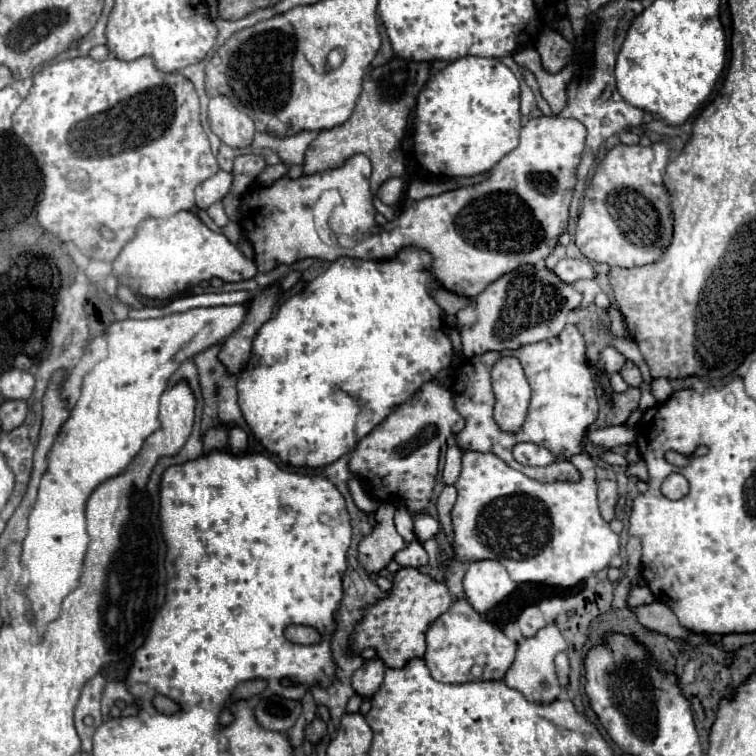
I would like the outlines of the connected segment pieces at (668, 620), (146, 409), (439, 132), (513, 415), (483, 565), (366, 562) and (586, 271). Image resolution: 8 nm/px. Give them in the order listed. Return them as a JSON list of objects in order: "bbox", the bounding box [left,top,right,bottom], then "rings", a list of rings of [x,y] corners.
[{"bbox":[635,603,709,645],"rings":[[[651,603],[651,605],[641,605],[635,609],[637,617],[639,617],[639,623],[645,625],[647,629],[651,631],[657,631],[661,635],[667,635],[671,639],[683,639],[687,641],[689,645],[703,645],[703,643],[709,643],[707,639],[703,639],[701,635],[695,635],[693,631],[685,629],[681,623],[677,627],[677,617],[675,613],[665,605],[665,603]]]},{"bbox":[21,305,245,639],"rings":[[[223,305],[223,307],[197,307],[197,309],[189,309],[189,311],[185,311],[185,313],[171,313],[171,315],[163,315],[163,317],[155,317],[155,319],[123,319],[123,321],[115,321],[115,323],[111,323],[111,325],[107,327],[107,331],[105,331],[105,333],[107,333],[107,357],[101,359],[99,363],[95,363],[95,367],[83,377],[81,397],[79,397],[79,401],[75,403],[75,407],[71,409],[69,419],[63,423],[61,431],[59,431],[59,435],[57,435],[57,439],[55,439],[55,443],[53,443],[53,447],[51,447],[51,451],[49,451],[49,455],[47,455],[47,471],[45,471],[43,477],[41,477],[39,491],[37,491],[37,501],[35,501],[31,513],[29,513],[29,519],[27,519],[29,523],[27,523],[27,535],[25,535],[25,539],[23,539],[21,565],[23,565],[23,567],[27,569],[27,573],[29,573],[29,583],[21,589],[21,593],[23,593],[23,595],[29,599],[29,603],[31,603],[31,605],[29,605],[29,611],[27,611],[27,617],[29,617],[29,621],[37,627],[39,639],[41,639],[41,635],[45,633],[45,627],[47,627],[53,619],[59,617],[63,599],[65,599],[73,589],[79,587],[79,577],[81,577],[81,571],[83,571],[83,559],[85,559],[87,545],[89,545],[89,535],[87,535],[87,527],[85,527],[85,505],[87,505],[89,495],[91,495],[93,489],[95,489],[97,485],[101,485],[103,481],[107,481],[107,479],[111,479],[111,477],[117,477],[117,475],[125,473],[127,465],[129,465],[129,463],[133,461],[133,457],[141,451],[143,441],[145,441],[153,431],[157,431],[157,429],[161,427],[161,423],[159,423],[159,419],[157,419],[157,413],[159,413],[159,399],[161,399],[163,391],[167,389],[167,381],[169,381],[169,377],[177,371],[177,367],[179,367],[183,361],[193,359],[197,353],[209,349],[211,345],[223,343],[223,341],[225,341],[241,323],[243,323],[243,317],[245,317],[245,307],[243,307],[243,305],[229,305],[229,307]]]},{"bbox":[415,57,519,177],"rings":[[[461,57],[435,73],[417,97],[415,157],[427,173],[471,177],[489,171],[519,143],[519,81],[499,59]]]},{"bbox":[491,357,531,433],"rings":[[[501,357],[491,371],[495,393],[495,421],[501,431],[517,433],[527,417],[531,387],[517,357]]]},{"bbox":[463,561,515,613],"rings":[[[473,561],[463,577],[465,599],[477,613],[485,613],[515,589],[499,561]]]},{"bbox":[357,505,407,573],"rings":[[[381,505],[375,511],[377,525],[369,535],[361,539],[357,547],[359,563],[365,567],[367,573],[379,573],[393,559],[393,555],[407,545],[393,525],[393,515],[393,505]]]},{"bbox":[553,259,595,283],"rings":[[[561,259],[555,267],[553,273],[563,281],[563,283],[575,283],[579,279],[593,279],[595,273],[587,261],[579,259]]]}]

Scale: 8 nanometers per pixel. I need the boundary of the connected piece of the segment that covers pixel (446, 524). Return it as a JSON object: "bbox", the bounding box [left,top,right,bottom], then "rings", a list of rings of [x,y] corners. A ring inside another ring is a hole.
{"bbox":[437,485,455,543],"rings":[[[445,485],[439,499],[437,499],[437,511],[439,511],[439,523],[443,527],[443,531],[447,533],[447,541],[453,543],[453,529],[451,529],[451,509],[455,505],[455,485]]]}

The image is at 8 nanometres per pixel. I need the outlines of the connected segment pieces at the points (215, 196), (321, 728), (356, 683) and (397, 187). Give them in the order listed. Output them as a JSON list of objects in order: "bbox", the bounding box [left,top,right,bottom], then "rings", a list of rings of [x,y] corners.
[{"bbox":[195,171,233,209],"rings":[[[219,171],[219,173],[215,173],[215,177],[203,181],[195,189],[195,203],[197,203],[197,207],[199,209],[207,209],[209,203],[221,201],[229,193],[231,181],[233,181],[233,175],[227,173],[227,171]]]},{"bbox":[305,717,327,745],"rings":[[[315,717],[315,719],[305,727],[305,737],[307,737],[307,741],[311,741],[313,745],[317,745],[325,733],[327,733],[327,725],[325,725],[319,717]]]},{"bbox":[351,657,385,699],"rings":[[[375,657],[371,661],[367,661],[361,669],[357,669],[351,677],[351,685],[353,685],[353,691],[363,697],[363,699],[369,699],[383,683],[383,675],[385,675],[385,663]]]},{"bbox":[377,179,405,205],"rings":[[[391,179],[391,181],[385,181],[377,193],[377,197],[385,203],[385,205],[397,205],[401,199],[403,199],[403,193],[405,193],[405,183],[403,179]]]}]

